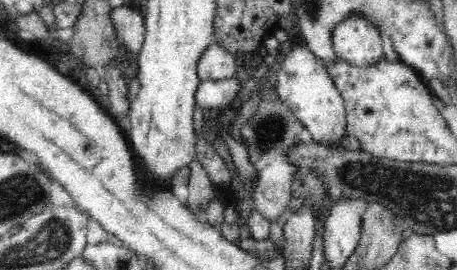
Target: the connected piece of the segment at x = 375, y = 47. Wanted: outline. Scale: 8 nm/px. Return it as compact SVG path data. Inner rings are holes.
M351 16L333 31L333 47L339 60L365 68L380 63L387 44L372 23L363 16Z

